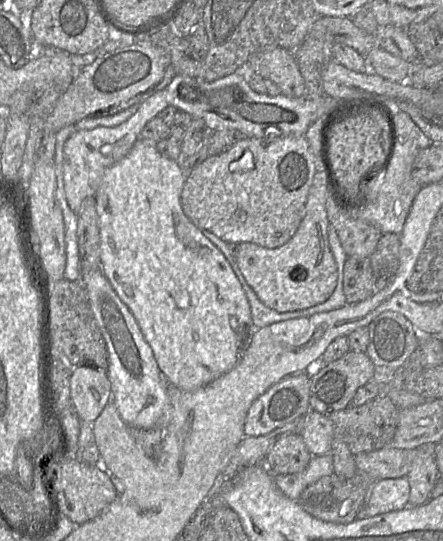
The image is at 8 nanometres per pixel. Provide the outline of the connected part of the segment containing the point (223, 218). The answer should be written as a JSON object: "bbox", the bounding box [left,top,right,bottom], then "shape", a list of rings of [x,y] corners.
{"bbox":[181,136,316,249],"shape":[[[304,136],[257,139],[245,138],[226,151],[211,155],[188,172],[181,192],[184,215],[199,229],[205,229],[226,243],[253,243],[274,249],[295,234],[305,214],[309,189],[316,173],[316,159]]]}

